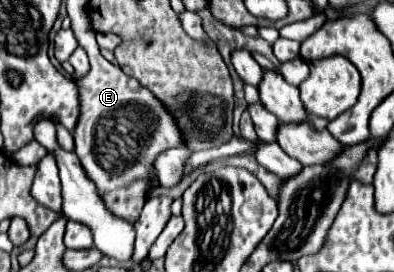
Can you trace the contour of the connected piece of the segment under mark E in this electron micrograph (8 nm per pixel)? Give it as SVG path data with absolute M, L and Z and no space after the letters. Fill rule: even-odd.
M79 40L87 50L91 70L85 78L77 80L81 92L81 118L73 132L75 136L75 154L87 176L95 182L99 196L103 198L109 212L127 222L135 222L145 204L145 190L149 188L149 170L157 154L167 148L179 148L183 138L175 120L169 116L165 106L137 80L129 78L119 66L107 62L95 40ZM139 108L147 116L139 118ZM129 116L129 118L127 118Z

